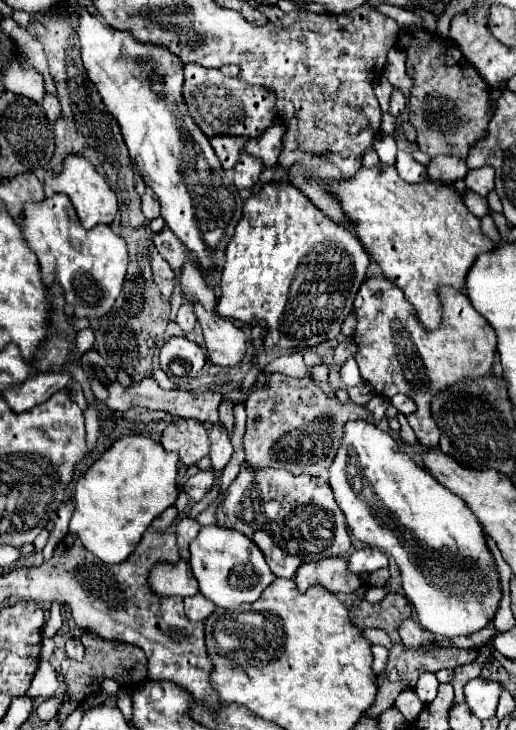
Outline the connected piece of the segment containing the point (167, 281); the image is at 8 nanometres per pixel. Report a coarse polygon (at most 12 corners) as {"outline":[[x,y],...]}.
{"outline":[[149,245],[153,281],[169,301],[175,275],[161,259],[155,245]]}

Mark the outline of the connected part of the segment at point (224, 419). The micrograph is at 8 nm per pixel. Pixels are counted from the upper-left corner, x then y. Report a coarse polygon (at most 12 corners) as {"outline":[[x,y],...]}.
{"outline":[[233,403],[219,405],[219,421],[233,435]]}

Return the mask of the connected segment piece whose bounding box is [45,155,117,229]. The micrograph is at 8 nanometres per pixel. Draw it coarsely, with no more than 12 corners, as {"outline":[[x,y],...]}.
{"outline":[[81,155],[47,173],[55,193],[69,195],[85,229],[109,225],[117,195]]}

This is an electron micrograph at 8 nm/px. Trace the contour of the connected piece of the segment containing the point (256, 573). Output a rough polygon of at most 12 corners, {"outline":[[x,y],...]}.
{"outline":[[205,525],[191,541],[199,591],[223,609],[275,579],[239,531]]}

